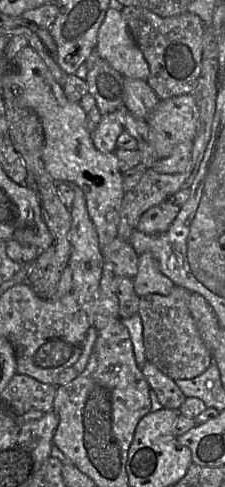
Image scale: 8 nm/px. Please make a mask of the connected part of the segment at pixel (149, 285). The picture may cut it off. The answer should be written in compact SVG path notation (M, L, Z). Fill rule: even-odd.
M150 252L139 256L138 273L134 278L134 290L142 298L149 294L168 295L175 284L159 269L155 257Z

